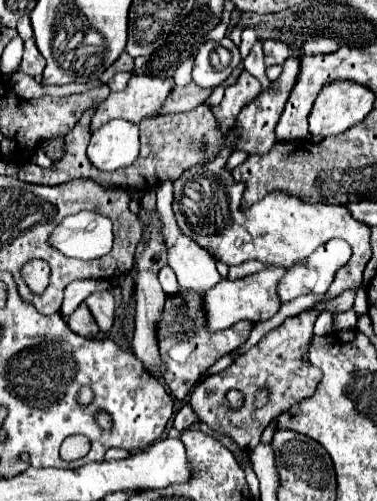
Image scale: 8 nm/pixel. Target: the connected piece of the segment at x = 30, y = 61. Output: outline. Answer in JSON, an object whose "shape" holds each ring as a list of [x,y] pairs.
{"shape":[[[34,38],[24,40],[24,56],[22,56],[20,72],[28,74],[28,76],[38,76],[38,74],[42,74],[44,66],[46,66],[46,60],[42,58],[42,54],[38,54]]]}

